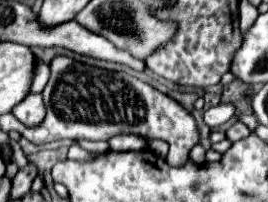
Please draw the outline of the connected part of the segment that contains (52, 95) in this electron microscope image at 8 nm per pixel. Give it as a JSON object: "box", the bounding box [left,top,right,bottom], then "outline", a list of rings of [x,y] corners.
{"box":[22,54,198,166],"outline":[[[58,54],[50,62],[50,80],[42,92],[46,118],[34,128],[24,128],[22,136],[32,144],[50,140],[110,140],[116,134],[138,134],[146,138],[160,138],[169,144],[165,158],[170,166],[180,166],[188,160],[188,152],[198,144],[198,128],[192,118],[176,100],[142,82],[126,72],[110,72],[92,68],[88,64],[76,66],[76,60]]]}

